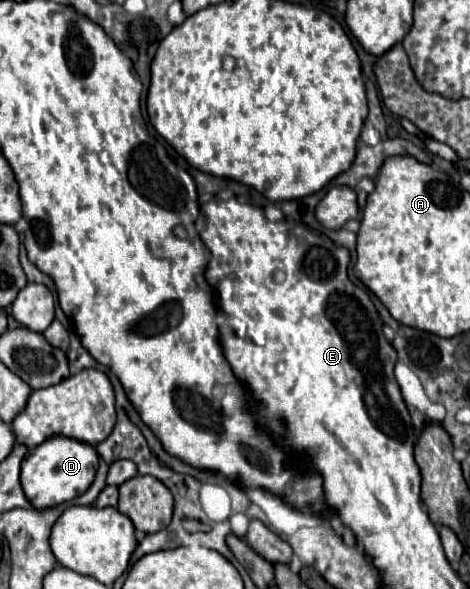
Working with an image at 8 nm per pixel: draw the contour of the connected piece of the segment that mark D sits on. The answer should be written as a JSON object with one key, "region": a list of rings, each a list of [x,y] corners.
{"region":[[[53,436],[49,440],[45,440],[43,444],[39,444],[35,448],[35,452],[31,452],[23,458],[23,464],[21,464],[23,492],[25,492],[27,500],[33,504],[33,508],[37,508],[37,510],[53,508],[57,504],[63,504],[67,500],[73,500],[81,494],[85,494],[95,478],[97,464],[99,464],[99,458],[97,458],[97,452],[93,450],[93,446],[73,440],[73,438]]]}

